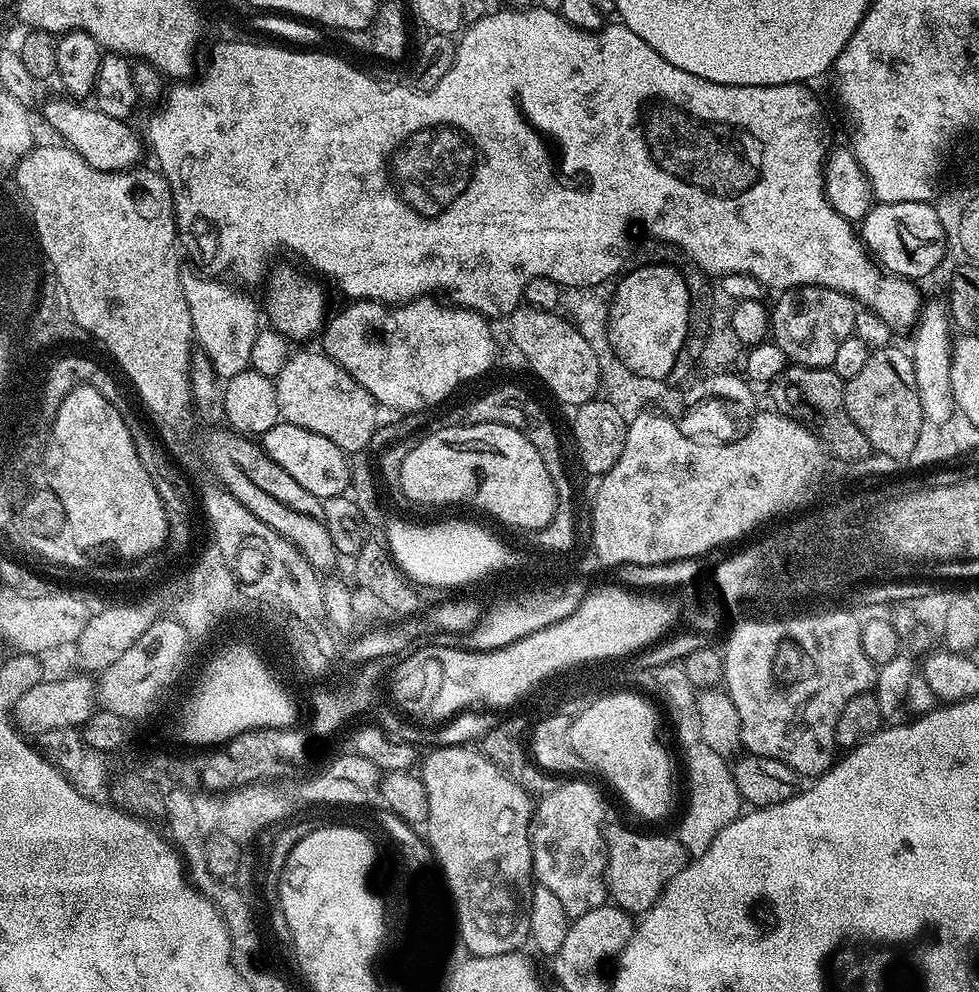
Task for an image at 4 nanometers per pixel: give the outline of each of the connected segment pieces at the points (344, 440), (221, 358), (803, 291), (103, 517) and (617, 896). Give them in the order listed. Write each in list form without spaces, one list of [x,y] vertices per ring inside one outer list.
[[[323,351],[296,352],[288,357],[286,366],[274,377],[278,394],[278,410],[283,423],[302,426],[330,438],[349,454],[360,454],[372,440],[376,428],[378,405],[374,397],[358,383],[342,366],[325,356]]]
[[[189,275],[184,282],[184,293],[192,319],[192,335],[199,351],[214,366],[217,376],[226,382],[234,378],[234,374],[249,371],[250,350],[262,327],[262,312],[256,309],[255,302],[244,293],[247,291],[237,290],[231,283],[220,278],[195,275]]]
[[[807,284],[801,288],[786,288],[779,293],[776,305],[771,305],[771,339],[788,355],[789,361],[807,368],[831,368],[836,351],[856,331],[857,301],[830,290],[826,286]]]
[[[92,384],[79,385],[72,392],[66,394],[62,407],[60,407],[60,416],[54,418],[52,441],[46,446],[46,468],[52,472],[53,485],[60,491],[61,502],[63,505],[67,505],[72,533],[78,537],[78,542],[112,544],[112,548],[117,548],[119,552],[148,552],[148,548],[152,548],[152,544],[160,544],[160,536],[168,539],[168,519],[164,513],[162,498],[158,498],[158,490],[154,490],[154,482],[150,482],[150,474],[146,474],[146,470],[138,458],[138,450],[134,450],[132,428],[130,424],[124,421],[123,414],[111,404],[112,402],[109,397],[103,396]]]
[[[609,827],[606,832],[608,871],[606,892],[611,903],[629,914],[643,914],[656,904],[668,884],[689,863],[690,857],[675,835],[647,836],[628,828]]]

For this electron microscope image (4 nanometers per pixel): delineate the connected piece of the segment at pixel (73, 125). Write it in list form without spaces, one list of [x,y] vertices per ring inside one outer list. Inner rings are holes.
[[[72,98],[52,100],[44,108],[44,120],[57,132],[59,139],[75,152],[90,166],[107,172],[123,172],[133,167],[140,156],[142,140],[132,133],[131,123],[111,117],[99,111],[95,106],[83,108],[83,103]]]

